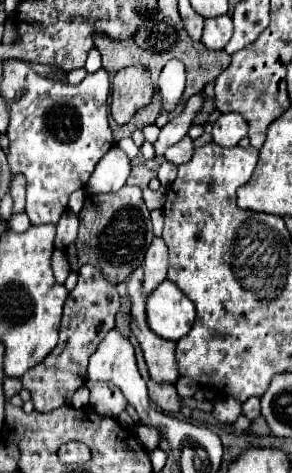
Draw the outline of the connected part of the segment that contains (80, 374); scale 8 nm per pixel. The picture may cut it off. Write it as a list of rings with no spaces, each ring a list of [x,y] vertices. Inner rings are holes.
[[[89,264],[79,268],[79,282],[75,290],[69,292],[69,298],[63,308],[59,344],[55,346],[55,352],[51,352],[51,356],[47,356],[43,364],[37,364],[35,368],[31,368],[31,372],[25,372],[25,376],[21,378],[23,388],[31,392],[35,410],[51,412],[53,408],[59,408],[71,402],[73,392],[85,384],[87,360],[91,352],[95,352],[95,348],[99,346],[99,340],[103,340],[103,336],[115,328],[117,312],[119,312],[117,288],[103,278],[99,268]]]

